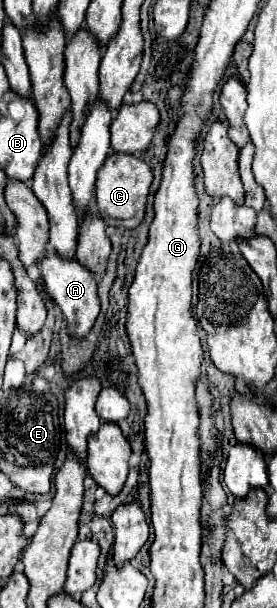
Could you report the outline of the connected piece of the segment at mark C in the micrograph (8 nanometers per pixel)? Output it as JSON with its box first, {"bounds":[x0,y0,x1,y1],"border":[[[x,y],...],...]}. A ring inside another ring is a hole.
{"bounds":[96,152,152,228],"border":[[[118,152],[110,154],[102,170],[98,170],[98,182],[96,182],[96,204],[102,220],[108,226],[116,226],[116,228],[140,226],[140,222],[144,220],[150,184],[152,184],[152,170],[142,158],[130,154],[118,154]]]}

